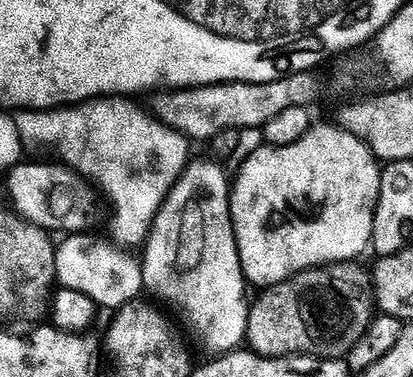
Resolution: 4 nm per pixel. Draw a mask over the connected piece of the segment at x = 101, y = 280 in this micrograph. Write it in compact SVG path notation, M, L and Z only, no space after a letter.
M72 234L63 243L60 242L56 250L55 272L86 272L86 290L92 290L92 301L99 307L106 306L111 310L119 310L128 303L137 301L143 293L144 272L143 265L129 254L129 251L117 245L94 244L86 234Z

